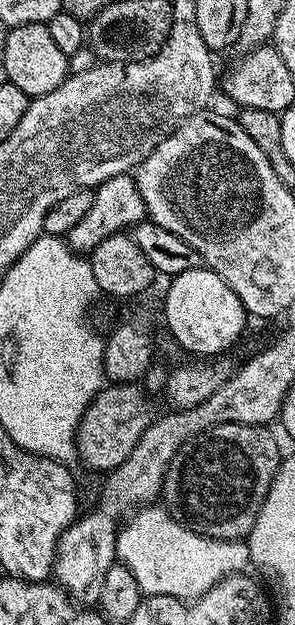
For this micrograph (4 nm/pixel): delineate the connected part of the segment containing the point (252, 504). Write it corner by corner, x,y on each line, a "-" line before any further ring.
226,423
195,435
169,461
161,503
189,529
214,539
246,540
279,471
279,443
266,426

